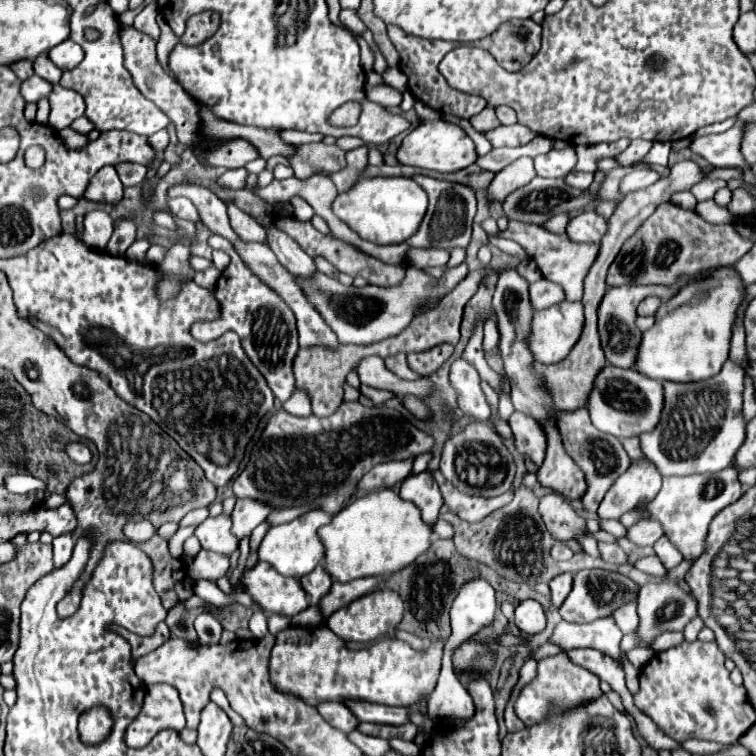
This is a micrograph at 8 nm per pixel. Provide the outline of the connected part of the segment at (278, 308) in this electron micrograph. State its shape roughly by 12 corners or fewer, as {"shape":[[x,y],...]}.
{"shape":[[220,235],[212,249],[232,261],[212,322],[190,333],[202,342],[236,331],[272,393],[296,389],[298,333],[292,309]]}

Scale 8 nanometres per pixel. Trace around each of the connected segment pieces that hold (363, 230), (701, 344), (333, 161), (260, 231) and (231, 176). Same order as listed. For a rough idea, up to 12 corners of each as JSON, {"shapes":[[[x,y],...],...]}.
{"shapes":[[[406,177],[358,179],[332,211],[362,239],[398,245],[428,197]],[[730,269],[662,303],[636,371],[662,383],[720,373],[744,285]],[[324,143],[298,145],[290,157],[294,175],[306,179],[314,169],[340,171],[344,151]],[[234,201],[228,217],[244,243],[268,243],[268,227]],[[246,169],[226,171],[218,179],[218,189],[240,189]]]}

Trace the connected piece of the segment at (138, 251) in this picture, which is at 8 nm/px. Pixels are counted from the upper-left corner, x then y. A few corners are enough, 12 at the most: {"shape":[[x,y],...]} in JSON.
{"shape":[[134,241],[126,249],[128,261],[142,263],[150,241]]}

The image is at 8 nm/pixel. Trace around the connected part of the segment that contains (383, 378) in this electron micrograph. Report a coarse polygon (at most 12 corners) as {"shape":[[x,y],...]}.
{"shape":[[380,357],[356,367],[364,385],[394,395],[428,395],[430,381],[404,381],[386,369]]}

